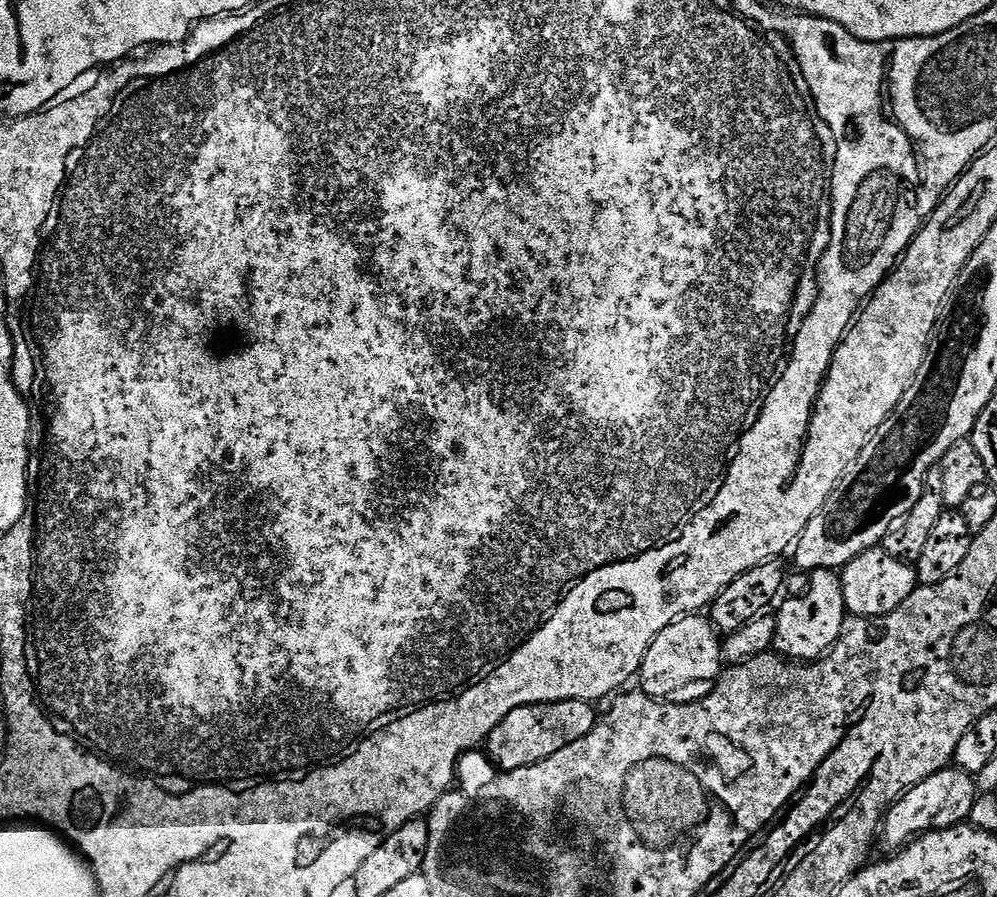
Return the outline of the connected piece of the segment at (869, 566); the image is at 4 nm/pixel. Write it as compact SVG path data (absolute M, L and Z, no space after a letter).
M877 546L858 554L849 564L839 569L842 582L842 598L848 616L864 616L868 620L877 620L880 616L889 616L917 588L916 569L911 563L891 557L886 549Z

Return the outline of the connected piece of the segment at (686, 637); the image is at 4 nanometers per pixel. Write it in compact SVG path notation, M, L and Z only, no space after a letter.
M704 614L681 616L646 650L644 661L638 673L639 691L653 698L672 698L675 692L700 684L703 680L712 682L722 671L722 640L711 619Z

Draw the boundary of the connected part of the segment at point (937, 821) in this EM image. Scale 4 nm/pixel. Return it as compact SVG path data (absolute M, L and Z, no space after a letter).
M955 766L943 768L904 793L885 811L882 840L884 836L886 847L899 850L905 844L923 836L925 832L940 832L944 828L953 828L955 824L963 824L969 819L977 797L978 791L973 777Z

